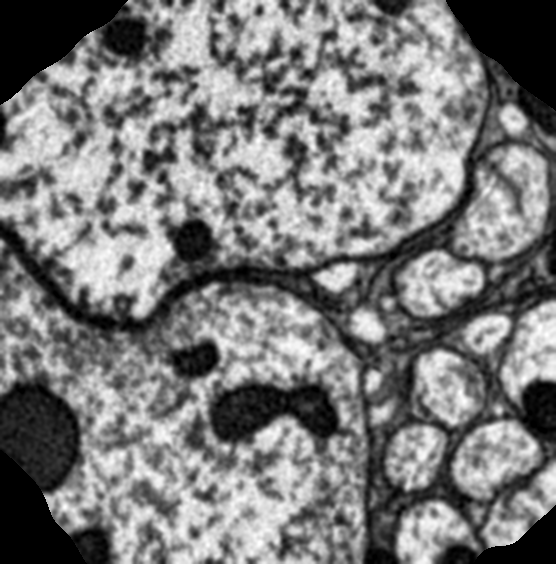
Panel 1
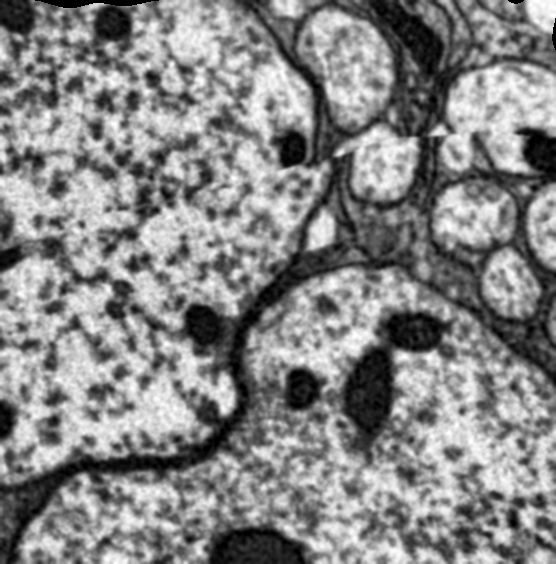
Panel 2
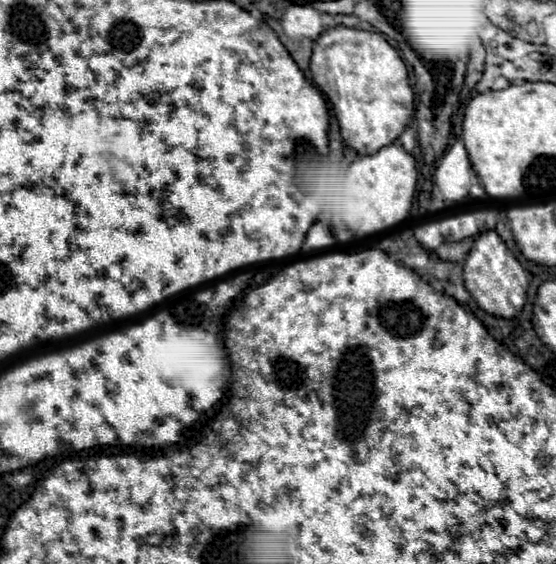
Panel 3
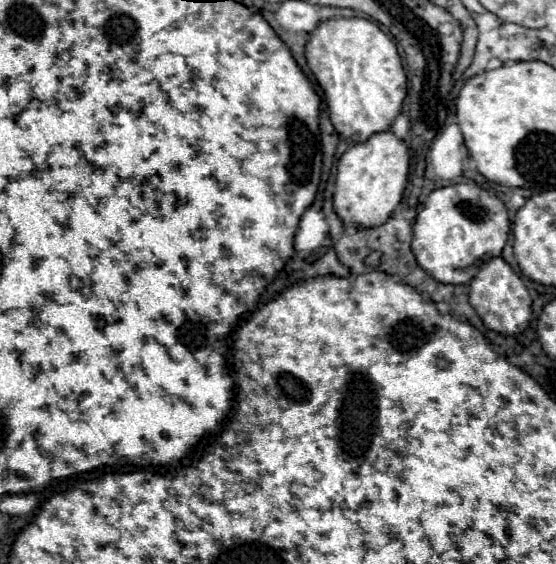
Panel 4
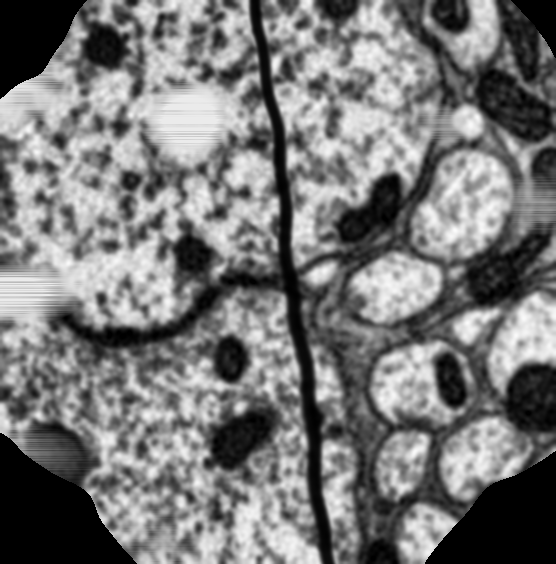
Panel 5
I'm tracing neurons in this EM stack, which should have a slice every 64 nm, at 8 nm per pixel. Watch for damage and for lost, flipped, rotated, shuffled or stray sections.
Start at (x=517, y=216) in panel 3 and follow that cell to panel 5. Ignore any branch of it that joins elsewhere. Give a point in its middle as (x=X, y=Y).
(x=487, y=450)

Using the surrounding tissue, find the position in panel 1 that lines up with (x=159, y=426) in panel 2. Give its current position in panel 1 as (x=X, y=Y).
(x=84, y=271)

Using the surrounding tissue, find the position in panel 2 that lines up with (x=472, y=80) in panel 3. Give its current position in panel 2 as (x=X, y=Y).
(x=456, y=61)

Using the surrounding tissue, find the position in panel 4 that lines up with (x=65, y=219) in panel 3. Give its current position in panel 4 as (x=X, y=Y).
(x=60, y=201)

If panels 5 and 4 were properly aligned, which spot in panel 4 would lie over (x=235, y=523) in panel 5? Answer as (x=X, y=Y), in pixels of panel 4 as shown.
(x=415, y=494)

